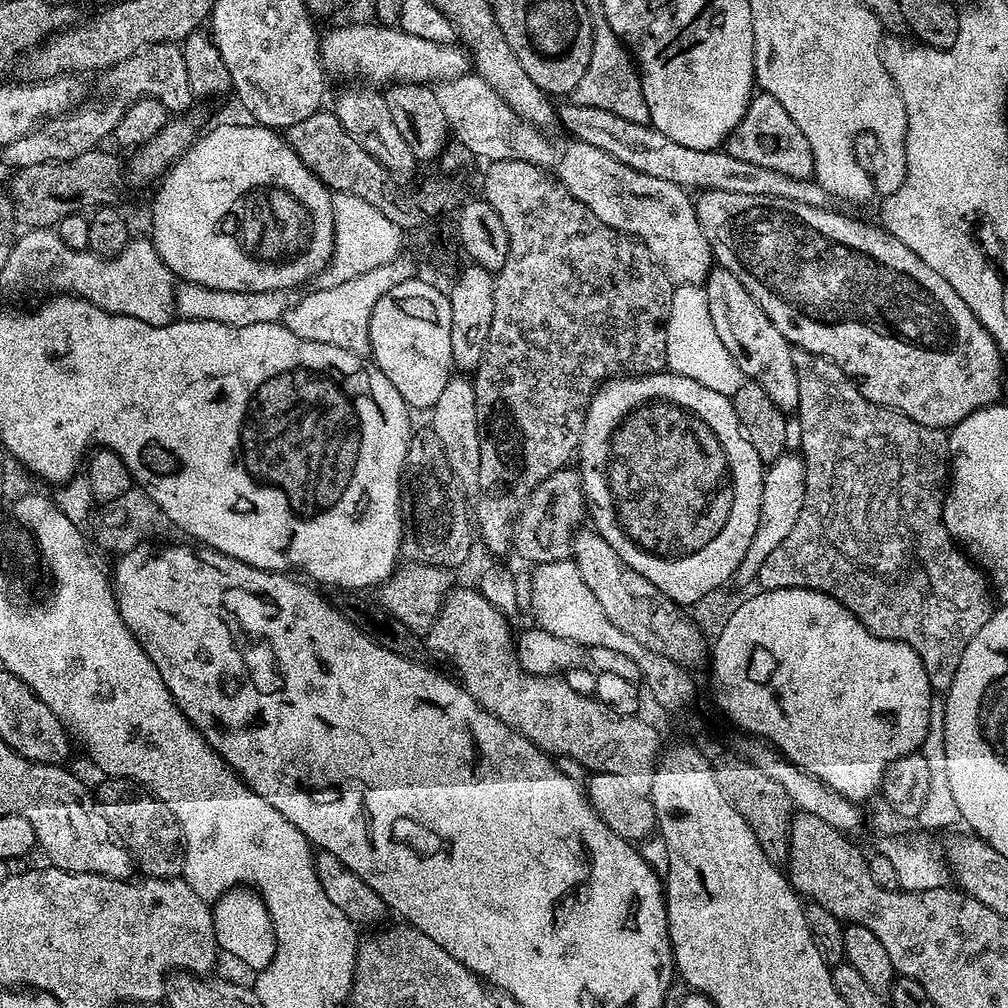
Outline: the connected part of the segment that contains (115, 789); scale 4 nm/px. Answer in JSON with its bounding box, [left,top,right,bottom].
[94,778,184,880]

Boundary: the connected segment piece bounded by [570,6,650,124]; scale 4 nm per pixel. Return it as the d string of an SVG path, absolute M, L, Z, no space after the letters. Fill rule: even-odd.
M589 7L588 17L594 22L590 66L586 74L582 74L582 79L578 81L576 88L570 93L571 103L594 106L598 110L610 110L610 114L618 114L618 118L626 118L626 122L649 123L650 112L646 110L640 73L631 52L620 43L614 30L610 30L610 22L606 22L604 12L600 7Z

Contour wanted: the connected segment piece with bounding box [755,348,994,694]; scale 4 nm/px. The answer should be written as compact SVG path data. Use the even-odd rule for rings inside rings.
M793 348L792 357L794 358L794 374L798 374L796 412L798 417L800 416L798 452L804 458L806 472L804 501L802 510L794 522L794 530L790 530L790 534L786 534L786 538L782 538L782 542L774 546L774 550L770 550L770 558L766 558L766 562L762 562L762 566L756 571L755 583L760 584L759 587L764 590L809 588L818 590L838 601L850 614L856 616L862 626L866 626L866 630L870 630L875 636L897 640L913 648L918 658L922 658L922 666L926 670L933 693L943 694L948 691L952 676L956 673L956 664L966 650L970 638L974 638L974 634L978 634L978 630L986 626L986 622L994 611L994 596L984 573L961 551L944 525L944 493L946 481L950 475L948 437L939 428L928 428L924 424L914 422L909 416L904 416L894 408L884 408L880 404L870 402L860 393L855 383L849 380L846 373L825 356L807 352L801 348Z

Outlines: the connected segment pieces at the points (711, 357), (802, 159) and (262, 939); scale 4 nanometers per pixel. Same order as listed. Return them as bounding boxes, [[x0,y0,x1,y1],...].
[[664,284,746,398],[726,92,813,180],[211,886,276,973]]

